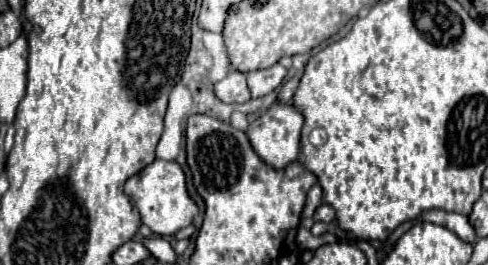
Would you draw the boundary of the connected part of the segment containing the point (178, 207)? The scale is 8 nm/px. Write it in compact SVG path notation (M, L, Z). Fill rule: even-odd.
M155 158L153 164L145 166L137 176L125 182L125 194L129 194L135 206L139 208L141 222L147 224L153 230L153 234L159 236L173 236L181 228L189 226L193 218L199 214L199 206L195 204L195 200L191 200L187 192L185 172L177 162Z

